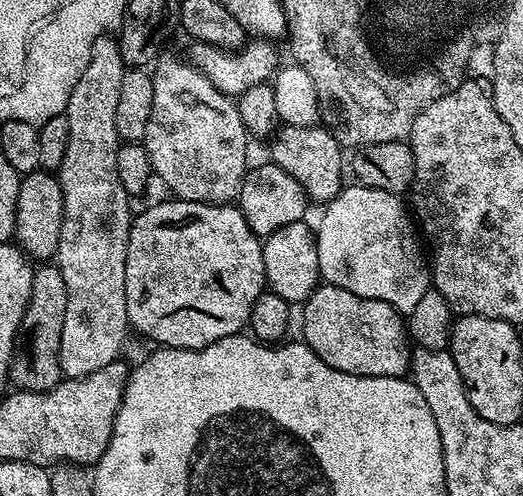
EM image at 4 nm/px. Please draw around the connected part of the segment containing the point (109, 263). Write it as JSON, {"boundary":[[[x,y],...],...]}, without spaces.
{"boundary":[[[104,36],[96,40],[91,49],[89,64],[69,96],[65,111],[69,120],[69,148],[65,148],[65,160],[59,165],[57,177],[63,193],[63,223],[57,265],[65,280],[67,308],[65,324],[61,328],[59,345],[59,369],[63,378],[84,378],[105,364],[116,361],[123,350],[123,341],[129,335],[127,309],[125,308],[125,256],[127,241],[133,221],[133,209],[121,180],[117,180],[117,152],[121,139],[117,132],[117,100],[121,97],[121,76],[124,72],[119,43],[114,37]]]}

